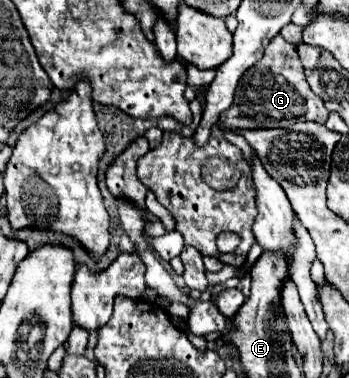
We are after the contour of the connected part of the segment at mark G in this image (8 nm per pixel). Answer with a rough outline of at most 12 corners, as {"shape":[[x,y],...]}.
{"shape":[[276,35],[242,75],[230,129],[326,123],[296,47]]}

